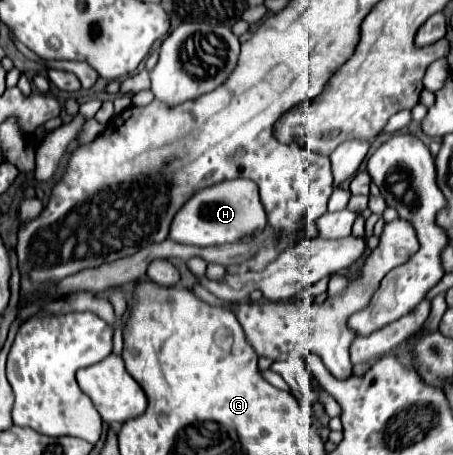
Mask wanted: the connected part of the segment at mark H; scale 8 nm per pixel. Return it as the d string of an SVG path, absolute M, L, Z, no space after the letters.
M232 179L196 191L196 195L192 195L192 199L188 199L188 203L184 203L184 207L180 207L180 211L174 215L168 237L182 245L212 247L246 241L258 231L262 231L264 225L266 213L256 183L252 183L250 179Z

